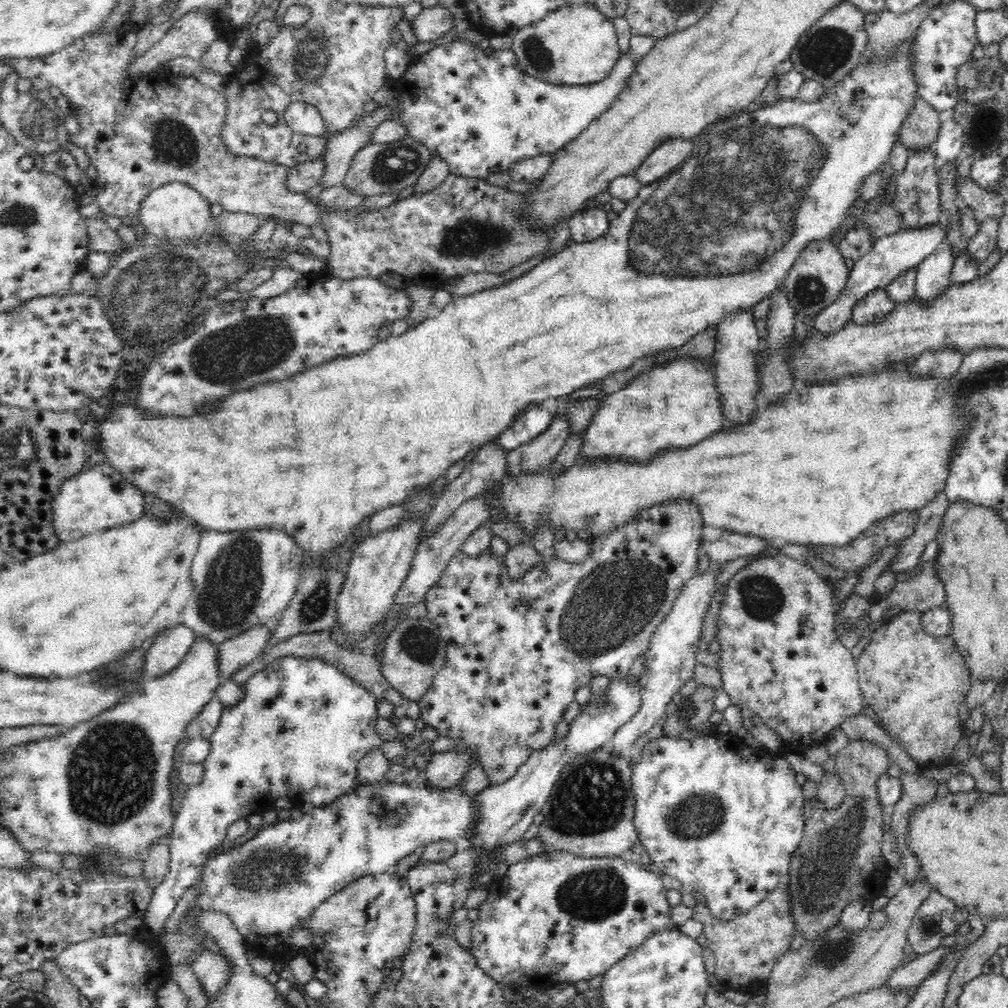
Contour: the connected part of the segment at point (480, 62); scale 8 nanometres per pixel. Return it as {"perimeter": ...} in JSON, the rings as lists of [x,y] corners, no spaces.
{"perimeter":[[[458,39],[445,45],[438,45],[427,53],[419,55],[412,61],[406,74],[393,81],[396,98],[390,102],[390,106],[378,106],[373,115],[365,113],[362,120],[358,120],[352,128],[346,128],[338,134],[327,132],[323,118],[315,106],[300,101],[292,103],[285,112],[288,126],[305,135],[328,139],[326,152],[322,154],[326,163],[326,172],[320,180],[323,190],[344,183],[354,155],[365,147],[369,140],[372,141],[371,132],[386,119],[400,120],[412,139],[426,145],[433,155],[439,156],[448,163],[450,173],[466,178],[486,180],[492,174],[505,173],[513,164],[526,158],[544,153],[556,153],[614,104],[618,94],[626,89],[637,64],[630,50],[626,54],[621,54],[608,76],[596,84],[552,85],[523,72],[511,49],[481,50],[478,49],[477,44]]]}

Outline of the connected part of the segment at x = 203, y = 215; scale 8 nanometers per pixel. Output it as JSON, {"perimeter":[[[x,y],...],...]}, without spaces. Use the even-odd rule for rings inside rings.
{"perimeter":[[[181,182],[166,183],[145,196],[139,206],[140,222],[147,232],[166,241],[195,241],[212,231],[210,203],[191,185]]]}

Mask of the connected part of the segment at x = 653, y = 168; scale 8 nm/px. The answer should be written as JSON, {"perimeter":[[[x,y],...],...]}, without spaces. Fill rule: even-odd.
{"perimeter":[[[671,138],[659,144],[635,170],[633,174],[643,185],[655,183],[668,176],[683,163],[692,150],[690,139]]]}

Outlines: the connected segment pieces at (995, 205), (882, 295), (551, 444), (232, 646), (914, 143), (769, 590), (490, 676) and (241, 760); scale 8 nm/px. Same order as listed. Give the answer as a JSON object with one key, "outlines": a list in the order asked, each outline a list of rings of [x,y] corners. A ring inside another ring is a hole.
{"outlines":[[[[960,179],[957,184],[957,201],[971,206],[974,216],[999,218],[1003,215],[1005,200],[1002,195],[994,194],[976,184],[972,179]]],[[[878,288],[854,306],[852,319],[861,326],[874,324],[876,320],[882,320],[886,314],[890,314],[894,308],[896,304],[890,299],[885,288]]],[[[554,415],[545,432],[536,435],[526,445],[507,452],[508,475],[535,473],[549,467],[570,436],[571,425],[566,416]]],[[[257,624],[240,634],[226,639],[217,646],[218,672],[222,679],[251,663],[272,638],[273,630],[264,624]]],[[[916,97],[914,106],[909,110],[909,113],[899,128],[899,139],[904,143],[904,146],[908,147],[909,151],[932,147],[941,125],[938,113],[939,112],[935,108],[932,108],[922,97]]],[[[781,552],[776,556],[758,556],[745,568],[736,572],[728,580],[727,589],[719,608],[715,637],[718,638],[718,642],[720,643],[720,650],[717,652],[720,657],[717,669],[720,672],[724,692],[730,696],[731,702],[734,705],[748,708],[757,723],[773,730],[780,740],[783,740],[786,744],[790,744],[798,753],[802,753],[802,750],[806,750],[806,748],[825,744],[830,736],[830,732],[838,725],[841,725],[849,716],[873,714],[869,706],[863,702],[862,691],[859,687],[856,658],[839,641],[839,636],[834,631],[834,622],[836,622],[836,615],[834,615],[834,591],[828,583],[828,579],[818,575],[818,572],[814,571],[804,561],[794,560],[794,558]]],[[[678,498],[672,502],[664,502],[658,506],[650,506],[642,510],[636,518],[628,524],[612,530],[610,534],[592,538],[590,547],[592,554],[589,560],[581,564],[570,564],[555,557],[551,562],[538,564],[526,572],[521,579],[508,579],[508,567],[504,558],[496,557],[490,553],[489,548],[480,552],[480,556],[468,556],[460,550],[448,567],[438,578],[438,582],[426,592],[425,605],[427,606],[426,618],[439,627],[441,637],[446,641],[445,665],[434,677],[428,692],[417,700],[420,707],[420,724],[431,726],[442,736],[462,738],[467,746],[476,752],[483,770],[488,779],[489,786],[504,784],[518,772],[522,764],[526,764],[531,752],[544,748],[555,738],[555,724],[563,720],[563,712],[570,703],[576,701],[574,694],[582,685],[588,684],[596,675],[606,676],[609,679],[621,679],[629,674],[632,664],[638,656],[644,654],[650,646],[651,638],[658,630],[664,619],[670,614],[676,599],[685,587],[685,584],[696,576],[698,566],[698,548],[701,546],[703,523],[698,507],[690,500]]],[[[289,656],[276,659],[243,681],[241,689],[243,697],[229,708],[223,706],[218,726],[209,738],[211,747],[202,763],[202,782],[188,786],[176,813],[169,844],[169,871],[155,888],[143,920],[146,930],[154,936],[163,930],[166,919],[173,914],[182,894],[197,884],[206,861],[214,854],[235,847],[226,838],[228,827],[233,822],[274,810],[274,804],[280,798],[310,807],[330,806],[338,797],[352,793],[358,786],[358,764],[372,748],[383,752],[390,766],[402,763],[408,751],[401,737],[386,741],[378,735],[377,696],[324,659]]]]}

